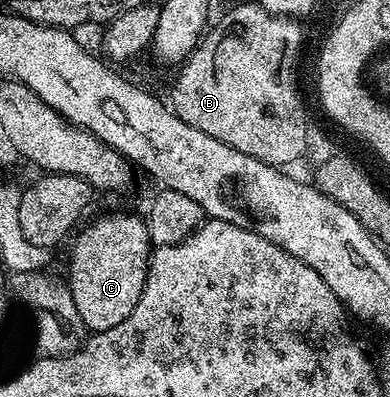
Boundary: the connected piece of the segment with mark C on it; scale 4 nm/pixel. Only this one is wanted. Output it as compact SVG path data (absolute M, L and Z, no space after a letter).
M106 214L103 218L98 218L95 222L84 226L77 231L78 239L75 240L74 247L70 250L68 285L72 300L75 301L80 320L90 332L116 328L116 324L128 320L132 308L136 308L140 300L140 292L144 292L146 268L150 264L152 253L148 228L145 221L139 215L137 218L134 214Z

